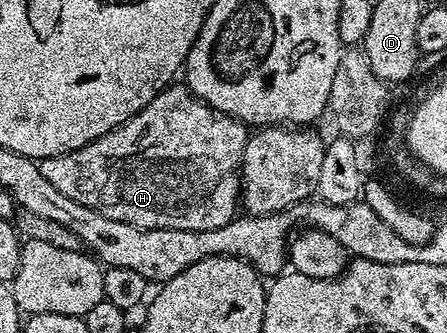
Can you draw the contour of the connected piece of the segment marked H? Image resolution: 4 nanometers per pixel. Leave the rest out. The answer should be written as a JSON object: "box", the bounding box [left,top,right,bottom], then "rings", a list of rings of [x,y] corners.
{"box":[39,84,250,230],"rings":[[[170,84],[151,104],[131,116],[131,120],[119,124],[119,128],[78,150],[42,158],[39,165],[43,176],[47,176],[47,181],[59,188],[63,196],[71,196],[71,200],[79,200],[79,204],[87,204],[87,208],[95,208],[95,212],[103,212],[103,216],[111,216],[111,220],[123,220],[144,230],[210,230],[223,228],[223,224],[233,221],[238,213],[241,197],[238,174],[250,133],[250,127],[244,122],[200,102],[188,86]]]}

